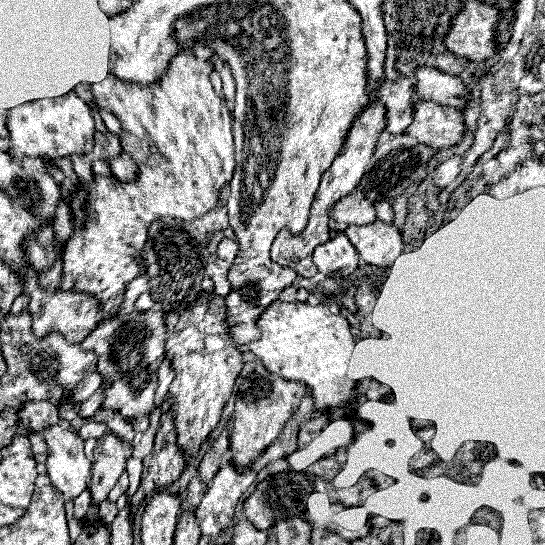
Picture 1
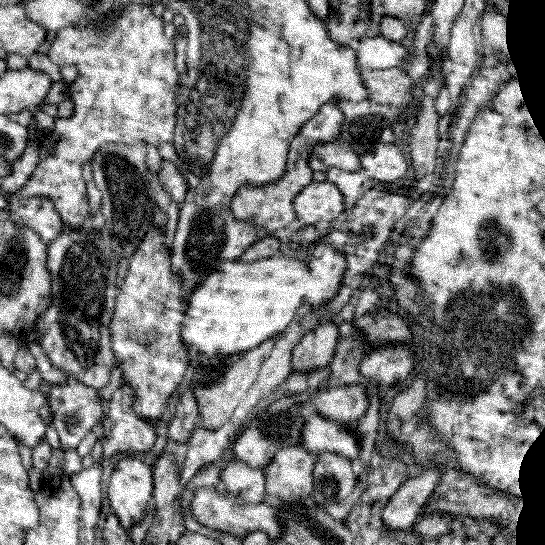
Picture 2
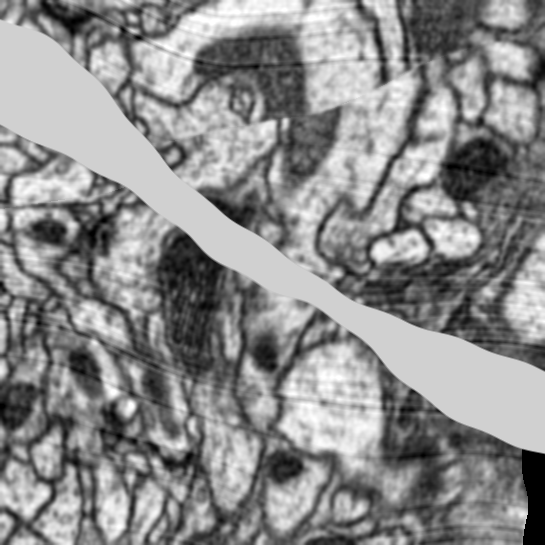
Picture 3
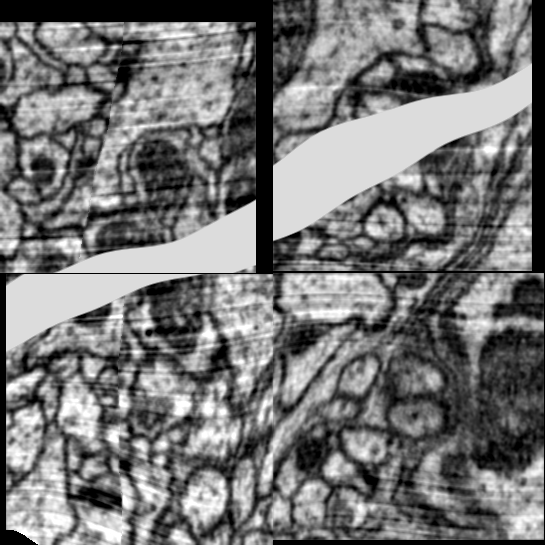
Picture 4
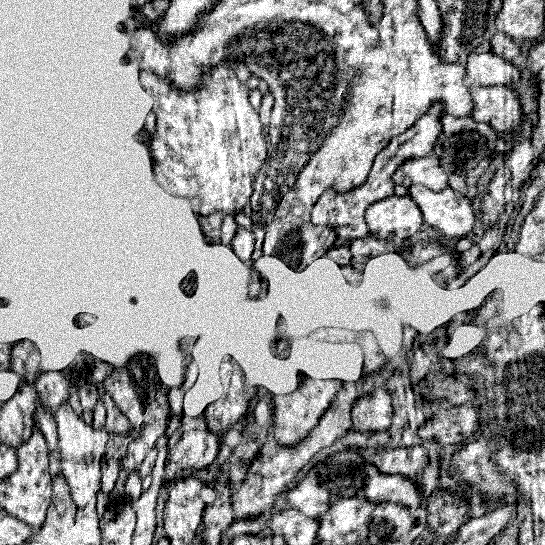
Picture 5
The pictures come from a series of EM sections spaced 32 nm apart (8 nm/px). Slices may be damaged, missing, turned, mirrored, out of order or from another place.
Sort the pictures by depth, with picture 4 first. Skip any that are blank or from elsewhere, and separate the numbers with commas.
4, 2, 5, 1, 3

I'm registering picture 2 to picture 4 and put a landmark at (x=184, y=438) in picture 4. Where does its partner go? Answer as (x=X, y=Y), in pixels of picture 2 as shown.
(x=101, y=437)

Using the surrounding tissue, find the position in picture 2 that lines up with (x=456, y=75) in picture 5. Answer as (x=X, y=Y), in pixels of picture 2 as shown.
(x=352, y=61)

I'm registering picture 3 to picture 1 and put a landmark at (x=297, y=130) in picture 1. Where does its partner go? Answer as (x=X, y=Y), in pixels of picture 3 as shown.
(x=354, y=118)

